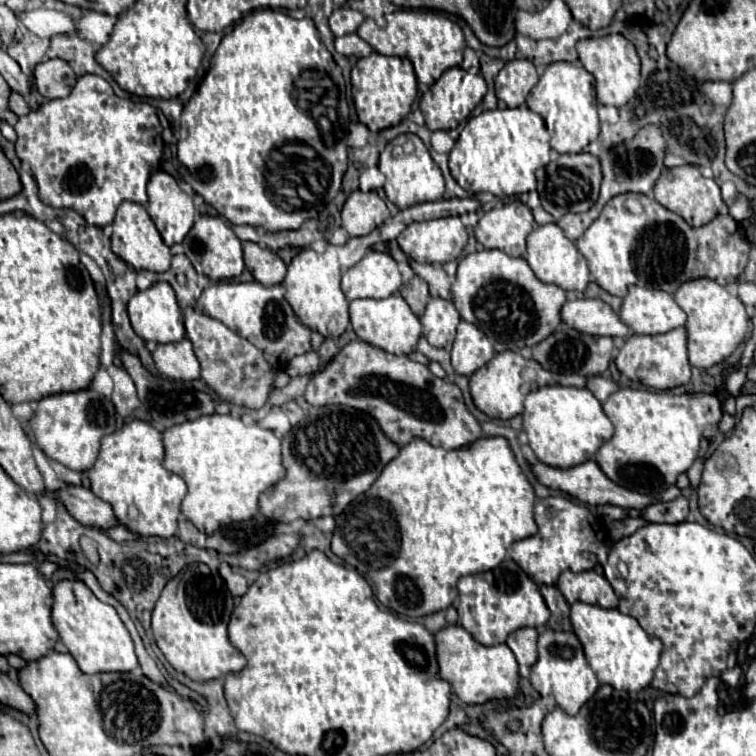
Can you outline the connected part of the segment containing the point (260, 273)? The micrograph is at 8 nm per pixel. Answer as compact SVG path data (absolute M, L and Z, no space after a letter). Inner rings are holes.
M245 241L243 257L245 257L245 267L253 273L255 281L263 285L277 285L283 281L287 267L283 259L269 247L261 247L257 243Z

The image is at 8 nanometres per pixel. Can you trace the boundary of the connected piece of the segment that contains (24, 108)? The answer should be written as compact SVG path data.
M12 92L10 95L9 108L19 117L30 112L30 107L25 102L23 96L15 92Z

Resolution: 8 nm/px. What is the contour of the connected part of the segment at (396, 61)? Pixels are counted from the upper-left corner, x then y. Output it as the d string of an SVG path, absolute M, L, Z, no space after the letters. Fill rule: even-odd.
M373 51L361 57L351 71L351 95L359 115L359 121L369 127L369 131L381 131L399 125L401 119L411 111L411 103L417 97L417 77L413 65L405 57L387 57Z

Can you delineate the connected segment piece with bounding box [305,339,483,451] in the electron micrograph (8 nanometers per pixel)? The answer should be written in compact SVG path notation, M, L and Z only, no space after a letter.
M361 339L347 343L321 373L313 375L305 389L305 401L317 407L341 403L367 411L399 447L421 437L435 447L455 451L483 437L481 425L467 411L455 383L445 383L407 355L391 355Z

